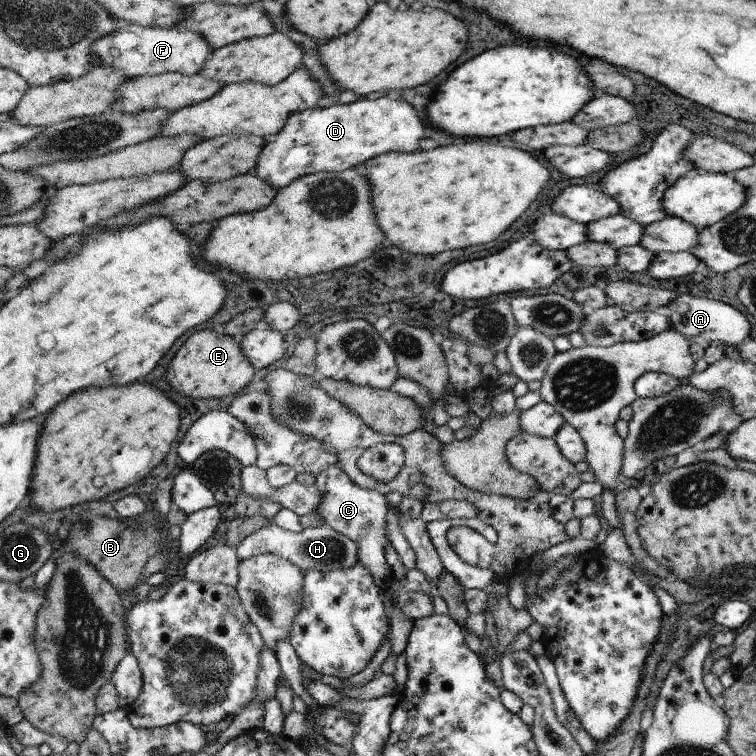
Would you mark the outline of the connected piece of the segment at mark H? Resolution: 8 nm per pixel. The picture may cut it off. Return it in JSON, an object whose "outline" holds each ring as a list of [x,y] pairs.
{"outline":[[[273,520],[269,525],[248,535],[237,546],[239,560],[266,553],[278,555],[299,566],[303,571],[333,571],[353,567],[357,563],[357,544],[328,525],[302,529],[299,533],[284,530]]]}

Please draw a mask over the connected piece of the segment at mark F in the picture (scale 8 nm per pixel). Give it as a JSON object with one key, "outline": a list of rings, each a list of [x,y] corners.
{"outline":[[[126,21],[118,22],[114,32],[96,39],[94,44],[100,67],[123,71],[128,79],[167,72],[196,75],[214,50],[202,35],[190,31],[179,31],[174,27],[143,27]]]}

